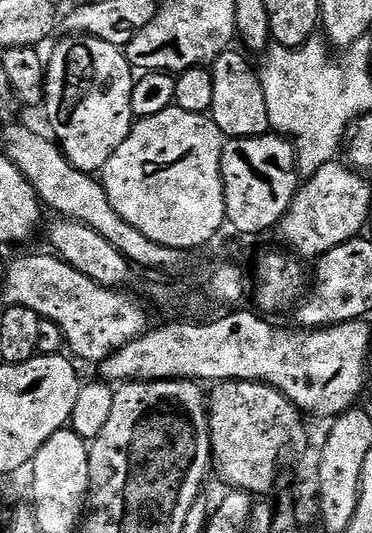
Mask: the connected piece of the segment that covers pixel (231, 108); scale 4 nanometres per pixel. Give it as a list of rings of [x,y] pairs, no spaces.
[[[228,49],[216,57],[209,70],[213,81],[211,118],[227,139],[244,139],[266,135],[271,131],[269,109],[265,109],[265,89],[260,72],[246,59],[242,50]]]

